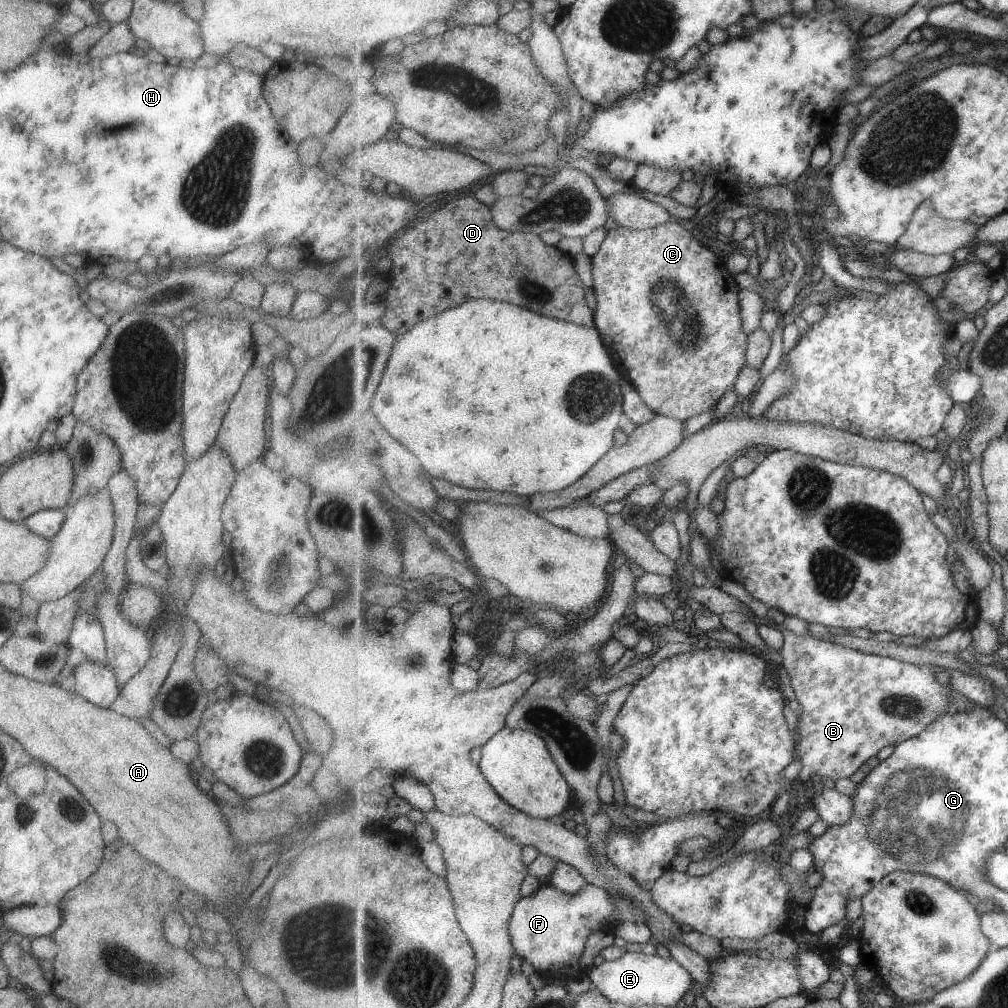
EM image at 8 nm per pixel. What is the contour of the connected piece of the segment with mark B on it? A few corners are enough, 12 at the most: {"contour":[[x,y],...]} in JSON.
{"contour":[[785,630],[801,787],[954,711],[925,666]]}

